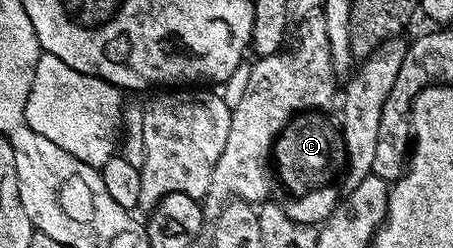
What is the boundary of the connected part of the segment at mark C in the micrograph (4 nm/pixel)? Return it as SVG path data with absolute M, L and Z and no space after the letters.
M301 112L286 123L284 129L274 140L272 165L279 184L287 190L286 193L302 196L312 189L327 186L331 182L332 169L336 165L336 149L338 150L338 133L331 123L319 112Z

